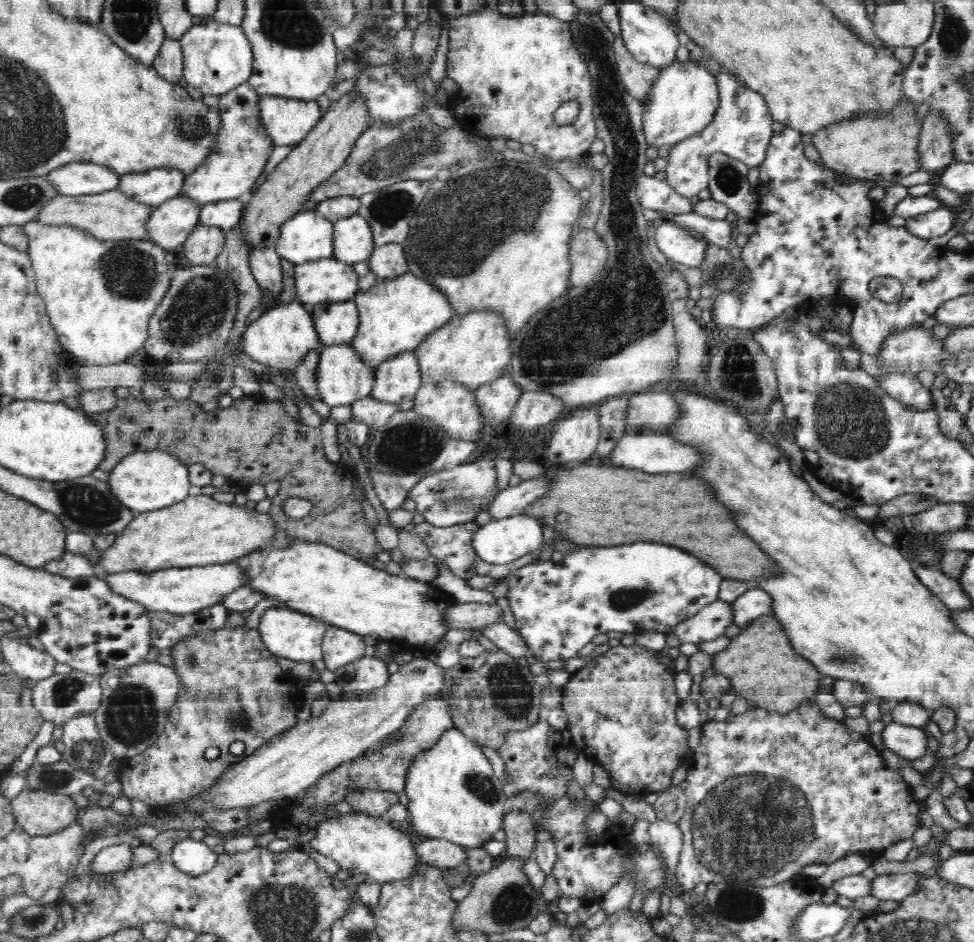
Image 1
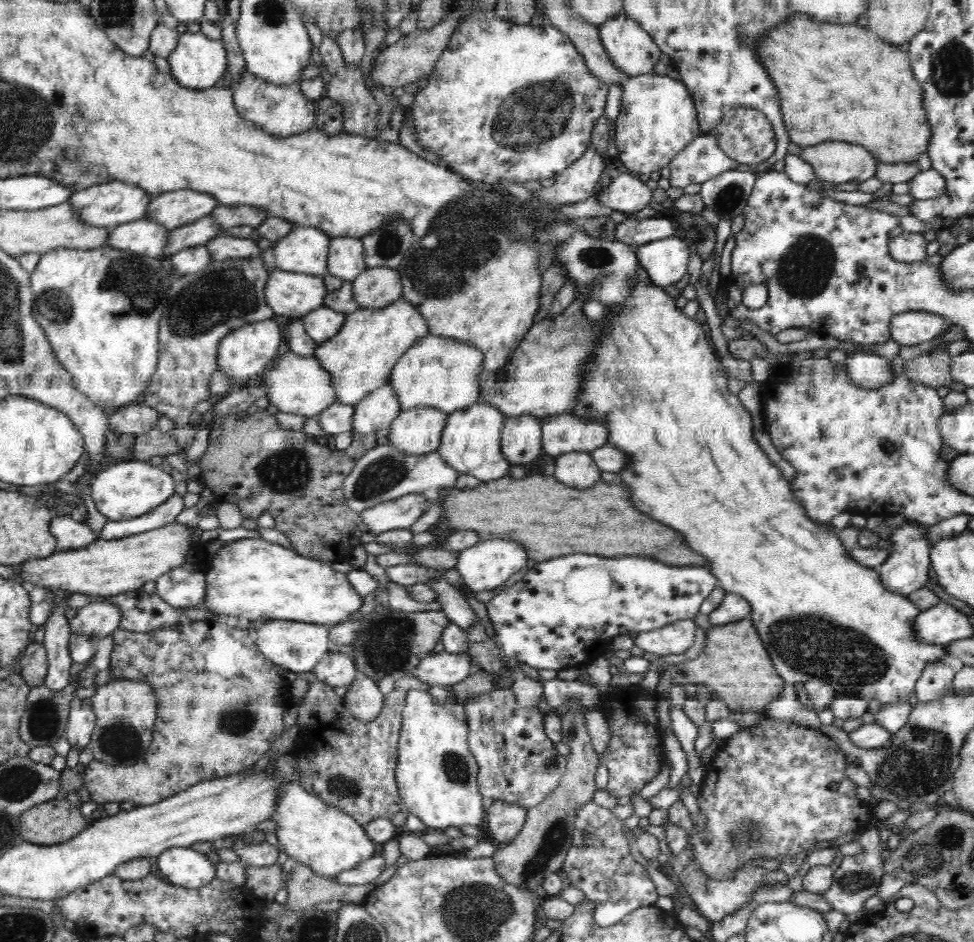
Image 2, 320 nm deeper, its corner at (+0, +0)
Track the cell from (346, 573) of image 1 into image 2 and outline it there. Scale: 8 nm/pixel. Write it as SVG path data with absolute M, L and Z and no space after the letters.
M261 536L225 544L207 563L204 568L207 587L202 605L215 616L226 614L247 618L253 624L268 620L290 620L333 626L346 621L352 612L362 606L362 598L354 592L346 574L334 572L326 563L318 562L318 559L312 560L304 558L302 554L294 554L294 551L290 552L280 544L270 543Z

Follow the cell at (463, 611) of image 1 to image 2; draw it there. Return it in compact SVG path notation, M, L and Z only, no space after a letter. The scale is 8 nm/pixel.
M377 608L363 618L360 632L349 644L359 676L380 682L386 676L398 679L408 676L420 660L433 652L442 631L450 624L449 617L440 611L399 612Z

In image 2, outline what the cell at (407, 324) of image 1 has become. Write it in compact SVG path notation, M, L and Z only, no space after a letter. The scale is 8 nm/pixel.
M404 298L380 309L358 308L348 313L340 333L317 343L313 356L332 376L335 402L356 404L373 389L389 382L397 360L420 339L428 335L427 319Z

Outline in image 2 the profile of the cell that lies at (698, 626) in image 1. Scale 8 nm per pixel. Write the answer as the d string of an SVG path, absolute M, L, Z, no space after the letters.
M694 619L679 620L650 632L639 632L633 640L638 648L658 656L680 654L693 645L696 627Z

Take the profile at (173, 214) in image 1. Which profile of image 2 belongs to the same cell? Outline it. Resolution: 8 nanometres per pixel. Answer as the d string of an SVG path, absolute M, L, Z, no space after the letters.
M142 218L113 228L105 244L110 249L126 250L158 259L163 256L170 231L153 220Z

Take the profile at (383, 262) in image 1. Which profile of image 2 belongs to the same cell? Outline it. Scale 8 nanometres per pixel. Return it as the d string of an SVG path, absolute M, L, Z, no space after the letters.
M366 268L352 283L360 309L385 308L402 298L403 284L396 269Z

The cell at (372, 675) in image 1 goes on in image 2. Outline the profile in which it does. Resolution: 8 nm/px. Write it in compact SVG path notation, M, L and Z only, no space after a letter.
M362 675L357 676L357 679L347 686L343 704L356 720L374 721L383 710L385 697L375 680Z

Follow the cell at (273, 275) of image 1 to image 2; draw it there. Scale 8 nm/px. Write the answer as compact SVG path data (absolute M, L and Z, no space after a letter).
M221 234L218 238L206 243L204 246L210 252L212 261L262 256L258 244L256 245L256 242L250 240L250 238L233 238L232 236Z

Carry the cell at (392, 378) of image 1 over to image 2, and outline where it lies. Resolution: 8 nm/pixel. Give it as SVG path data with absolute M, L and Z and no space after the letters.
M390 382L373 389L354 405L351 431L365 435L388 428L402 412L398 396Z

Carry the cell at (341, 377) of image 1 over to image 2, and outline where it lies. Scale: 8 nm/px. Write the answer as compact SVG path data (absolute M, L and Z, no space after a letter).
M283 349L266 372L263 382L263 396L269 404L276 406L280 412L298 416L315 416L335 402L335 389L332 388L332 376L320 365L314 356L300 356Z

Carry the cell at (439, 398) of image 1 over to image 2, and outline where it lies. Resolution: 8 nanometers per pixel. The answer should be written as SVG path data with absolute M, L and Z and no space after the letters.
M425 406L404 410L389 426L389 441L407 454L434 452L447 426L448 415L439 408Z

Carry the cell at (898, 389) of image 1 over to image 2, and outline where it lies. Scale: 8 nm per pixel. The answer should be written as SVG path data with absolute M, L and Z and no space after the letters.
M856 351L843 364L848 379L860 388L887 387L895 380L891 360L869 351Z

